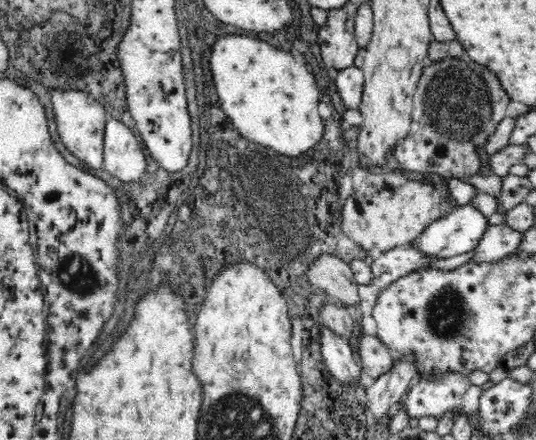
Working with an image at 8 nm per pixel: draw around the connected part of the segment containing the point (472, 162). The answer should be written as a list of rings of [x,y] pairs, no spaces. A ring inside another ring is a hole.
[[[446,56],[438,62],[428,62],[422,70],[418,86],[414,90],[414,112],[424,114],[426,126],[438,134],[438,146],[426,136],[422,136],[420,146],[416,136],[406,136],[404,142],[396,144],[394,158],[400,162],[402,170],[424,172],[424,174],[442,174],[444,178],[462,178],[464,174],[472,176],[480,172],[480,156],[478,146],[482,148],[498,124],[506,120],[508,114],[508,98],[506,88],[500,80],[486,68],[472,62],[464,62],[460,58]],[[426,142],[426,148],[424,148]]]

